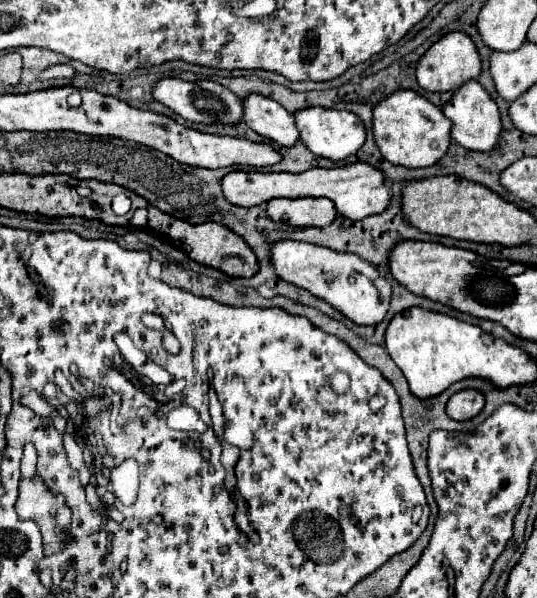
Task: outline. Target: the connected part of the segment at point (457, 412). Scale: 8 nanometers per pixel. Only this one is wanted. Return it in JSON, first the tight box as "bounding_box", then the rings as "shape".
{"bounding_box":[447,390,485,420],"shape":[[[461,390],[447,402],[447,414],[453,420],[475,418],[485,406],[485,396],[479,390]]]}

